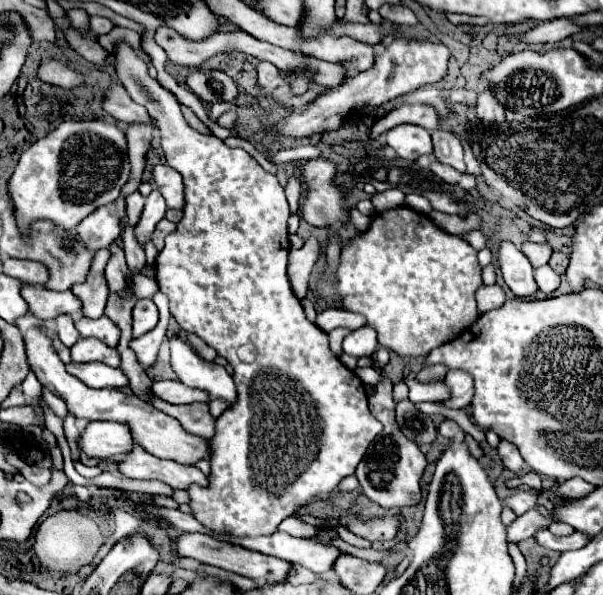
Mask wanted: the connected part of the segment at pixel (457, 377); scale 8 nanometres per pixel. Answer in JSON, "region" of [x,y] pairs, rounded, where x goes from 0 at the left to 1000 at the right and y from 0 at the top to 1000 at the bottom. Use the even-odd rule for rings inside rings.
{"region":[[[745,622],[738,632],[738,649],[745,652],[745,669],[735,672],[728,682],[738,686],[774,686],[778,672],[784,669],[784,639],[771,632],[765,622]]]}

